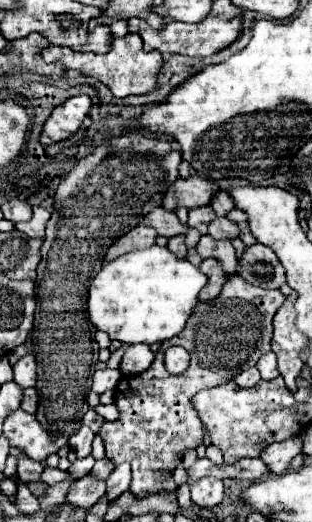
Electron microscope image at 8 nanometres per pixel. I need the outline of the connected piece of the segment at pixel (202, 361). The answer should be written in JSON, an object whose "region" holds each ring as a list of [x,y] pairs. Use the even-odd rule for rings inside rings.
{"region":[[[233,275],[225,281],[217,299],[195,305],[185,329],[179,337],[161,343],[161,349],[147,371],[121,377],[115,387],[119,417],[113,423],[105,423],[99,435],[105,443],[105,455],[113,465],[131,463],[133,481],[129,491],[135,499],[177,489],[173,481],[177,463],[187,451],[197,449],[203,443],[203,423],[191,405],[193,395],[231,381],[243,369],[255,367],[259,357],[271,351],[271,319],[283,301],[285,297],[281,291],[261,289],[243,281],[239,275]],[[171,345],[181,345],[191,353],[189,369],[181,375],[171,375],[163,365],[161,353]]]}

